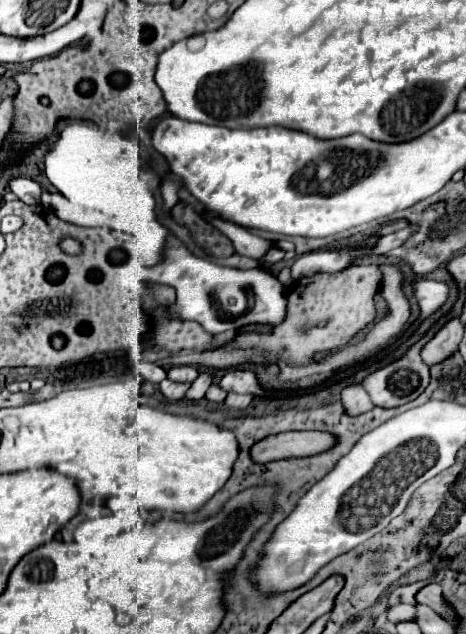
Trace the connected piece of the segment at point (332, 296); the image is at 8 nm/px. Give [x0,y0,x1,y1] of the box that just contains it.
[225,265,381,365]

